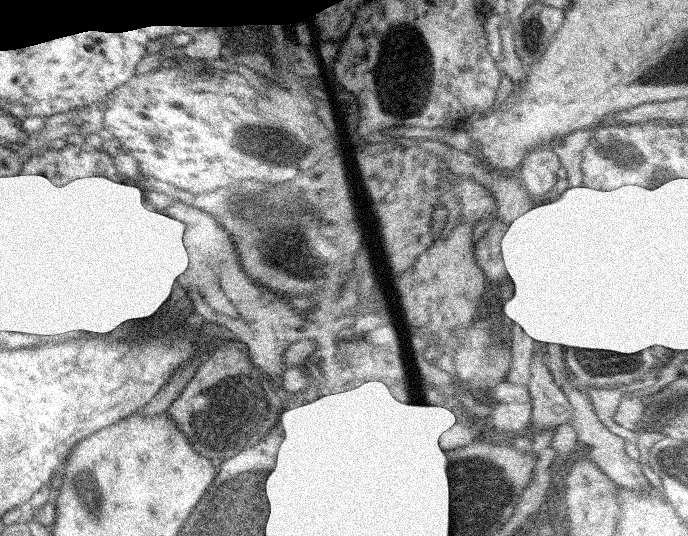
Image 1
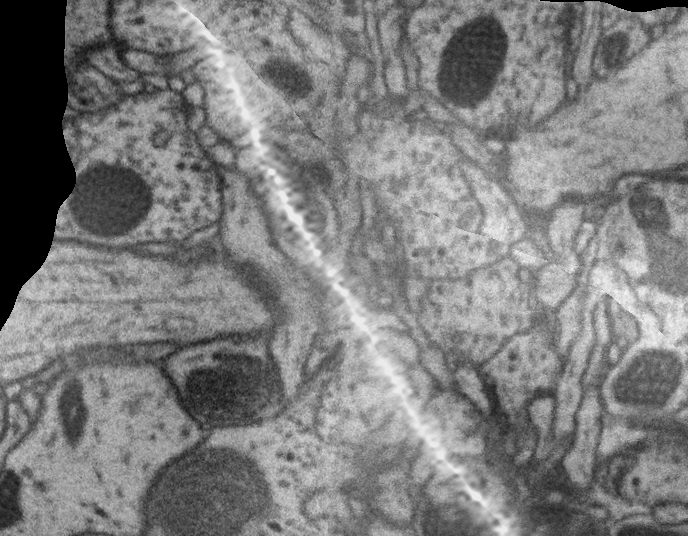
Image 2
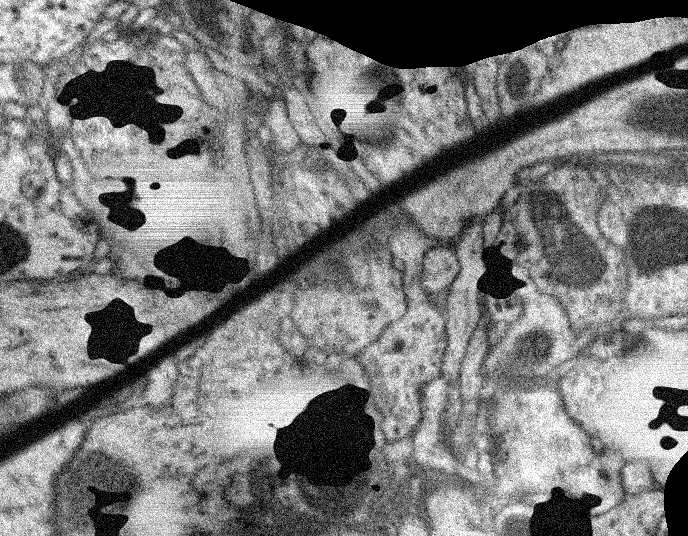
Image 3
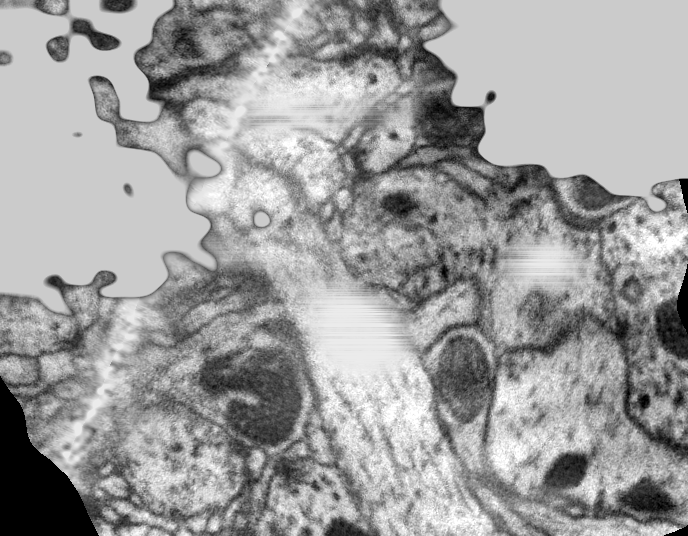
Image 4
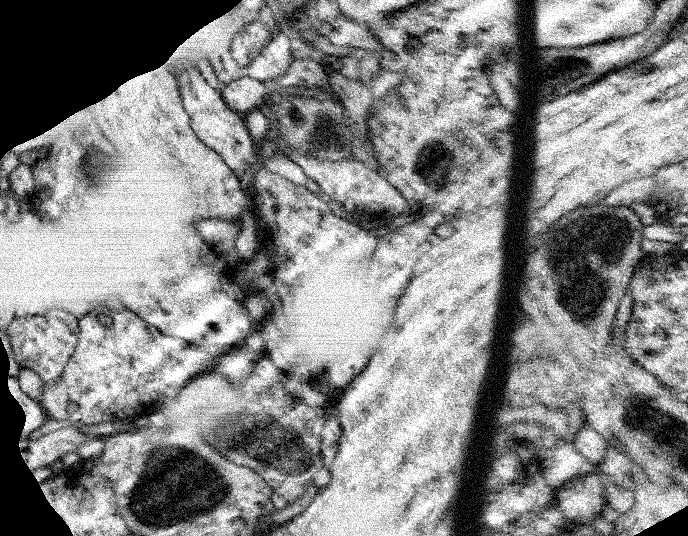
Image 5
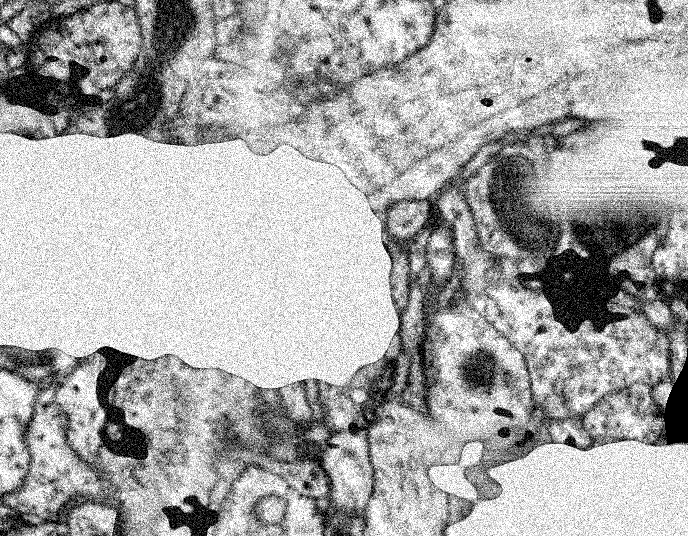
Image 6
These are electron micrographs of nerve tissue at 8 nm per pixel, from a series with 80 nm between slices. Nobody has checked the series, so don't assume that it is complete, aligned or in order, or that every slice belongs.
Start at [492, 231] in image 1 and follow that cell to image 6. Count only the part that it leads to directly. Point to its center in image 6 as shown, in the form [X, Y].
[406, 219]

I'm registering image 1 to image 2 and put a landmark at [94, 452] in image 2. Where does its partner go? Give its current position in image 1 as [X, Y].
[125, 535]

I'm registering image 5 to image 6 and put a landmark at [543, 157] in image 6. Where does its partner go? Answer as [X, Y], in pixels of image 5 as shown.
[283, 483]

